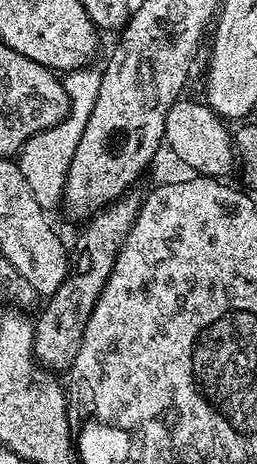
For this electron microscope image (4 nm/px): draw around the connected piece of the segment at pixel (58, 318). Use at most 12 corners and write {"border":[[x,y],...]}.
{"border":[[142,196],[84,224],[71,274],[44,300],[33,356],[68,372]]}

